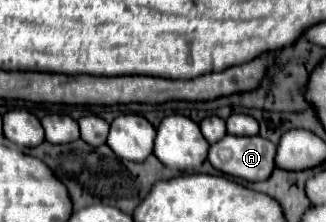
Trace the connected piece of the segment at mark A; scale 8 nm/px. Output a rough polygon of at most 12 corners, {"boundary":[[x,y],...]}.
{"boundary":[[224,135],[208,161],[224,175],[264,181],[276,145],[258,135]]}

